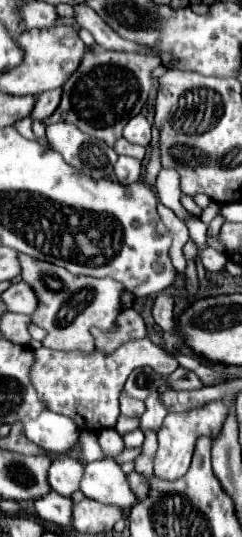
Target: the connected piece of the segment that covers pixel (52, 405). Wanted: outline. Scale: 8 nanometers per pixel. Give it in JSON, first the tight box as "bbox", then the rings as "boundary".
{"bbox":[30,337,178,432],"boundary":[[[146,337],[124,342],[114,352],[102,352],[98,348],[92,352],[58,352],[50,348],[38,348],[30,368],[30,382],[48,410],[72,418],[82,432],[100,432],[116,426],[120,416],[118,394],[124,388],[130,372],[136,366],[150,366],[156,374],[170,376],[178,366],[168,364],[170,356]]]}

